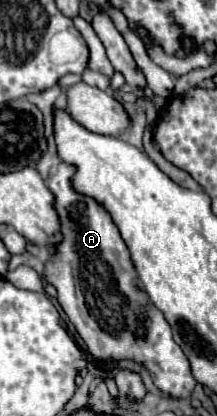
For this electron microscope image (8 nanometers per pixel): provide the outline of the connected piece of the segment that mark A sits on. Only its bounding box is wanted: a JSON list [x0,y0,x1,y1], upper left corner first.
[44,162,196,398]

